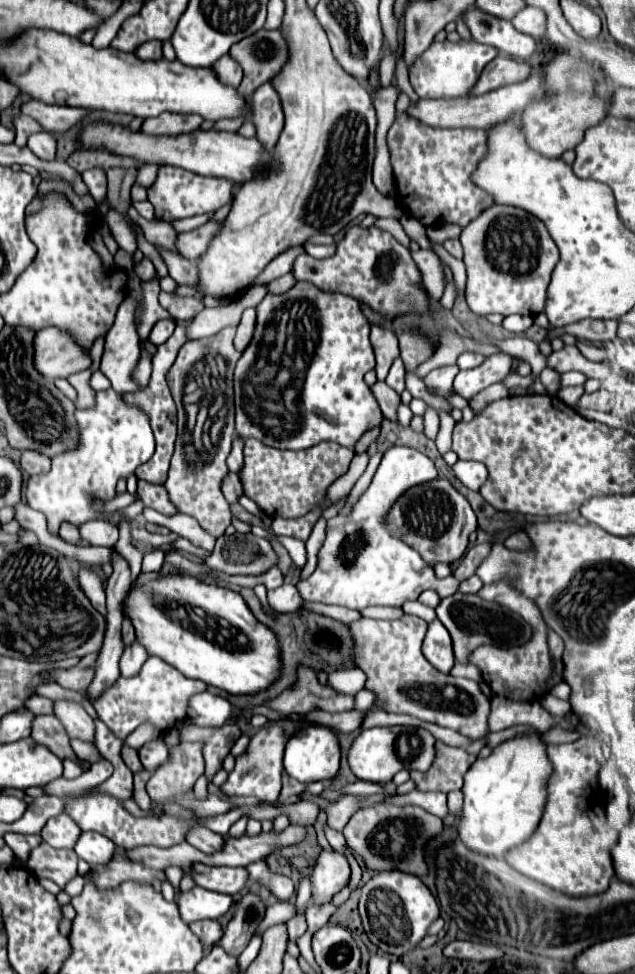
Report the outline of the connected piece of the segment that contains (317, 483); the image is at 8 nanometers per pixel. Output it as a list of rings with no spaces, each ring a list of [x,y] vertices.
[[[249,439],[245,441],[245,463],[239,471],[239,479],[243,493],[253,499],[265,515],[273,517],[275,513],[275,517],[297,519],[317,507],[327,509],[333,505],[327,501],[327,489],[333,481],[347,473],[353,455],[355,453],[351,449],[337,443],[321,443],[303,451],[287,451],[263,445],[257,439]]]

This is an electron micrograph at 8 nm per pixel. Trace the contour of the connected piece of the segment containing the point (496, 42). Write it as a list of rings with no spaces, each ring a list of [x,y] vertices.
[[[471,5],[471,9],[467,9],[467,11],[463,11],[461,19],[469,27],[471,37],[477,43],[491,45],[499,53],[505,53],[505,55],[511,55],[511,57],[517,57],[523,61],[527,61],[535,53],[535,39],[517,31],[513,27],[513,23],[507,19],[499,19],[489,13],[481,13],[481,9],[477,9],[475,5]]]

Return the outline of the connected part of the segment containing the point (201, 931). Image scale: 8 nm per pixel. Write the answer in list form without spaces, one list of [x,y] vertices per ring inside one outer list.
[[[193,921],[193,923],[189,923],[189,927],[193,933],[197,933],[201,937],[205,947],[213,947],[223,935],[219,921]]]

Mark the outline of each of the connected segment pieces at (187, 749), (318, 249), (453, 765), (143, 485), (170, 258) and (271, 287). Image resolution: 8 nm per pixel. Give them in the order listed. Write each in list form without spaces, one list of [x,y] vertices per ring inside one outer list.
[[[183,741],[171,747],[169,759],[155,769],[147,781],[147,793],[153,801],[169,801],[177,795],[185,795],[203,775],[203,769],[201,741]]]
[[[335,243],[333,245],[307,245],[305,251],[313,257],[331,257],[335,253]]]
[[[439,741],[433,767],[427,773],[411,773],[411,779],[415,781],[419,791],[449,793],[463,787],[463,775],[473,765],[473,761],[475,755],[469,755],[463,749],[455,749]]]
[[[139,481],[137,485],[137,495],[147,507],[157,509],[163,515],[177,515],[177,509],[173,509],[173,503],[169,501],[167,489],[163,485],[153,485],[147,481]]]
[[[159,249],[159,253],[163,255],[167,267],[169,267],[169,275],[179,283],[179,285],[195,285],[197,281],[197,267],[193,265],[193,261],[185,259],[185,257],[177,257],[169,251]]]
[[[287,273],[287,275],[283,275],[283,277],[275,279],[275,281],[271,281],[271,283],[267,285],[267,293],[271,293],[271,295],[281,295],[281,293],[289,291],[295,283],[297,283],[297,281]]]

